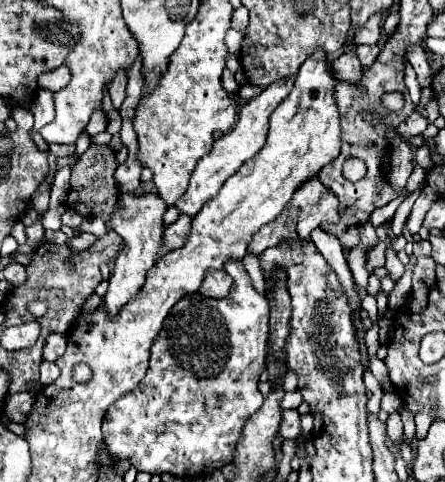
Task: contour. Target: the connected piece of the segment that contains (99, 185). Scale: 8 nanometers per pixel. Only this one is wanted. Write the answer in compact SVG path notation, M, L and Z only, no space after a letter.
M90 145L90 149L80 157L80 161L72 169L72 181L70 181L70 193L68 193L70 207L80 211L86 217L100 215L100 219L108 223L114 213L114 205L118 203L118 189L112 177L116 167L118 163L114 161L114 151L108 145Z

